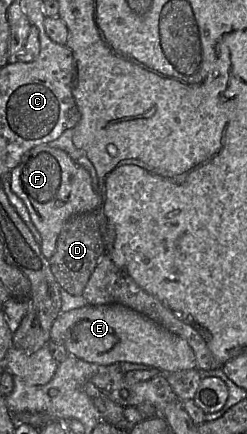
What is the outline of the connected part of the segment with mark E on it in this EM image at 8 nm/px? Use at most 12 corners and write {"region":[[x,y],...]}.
{"region":[[121,304],[61,313],[50,341],[98,365],[197,366],[186,340]]}

